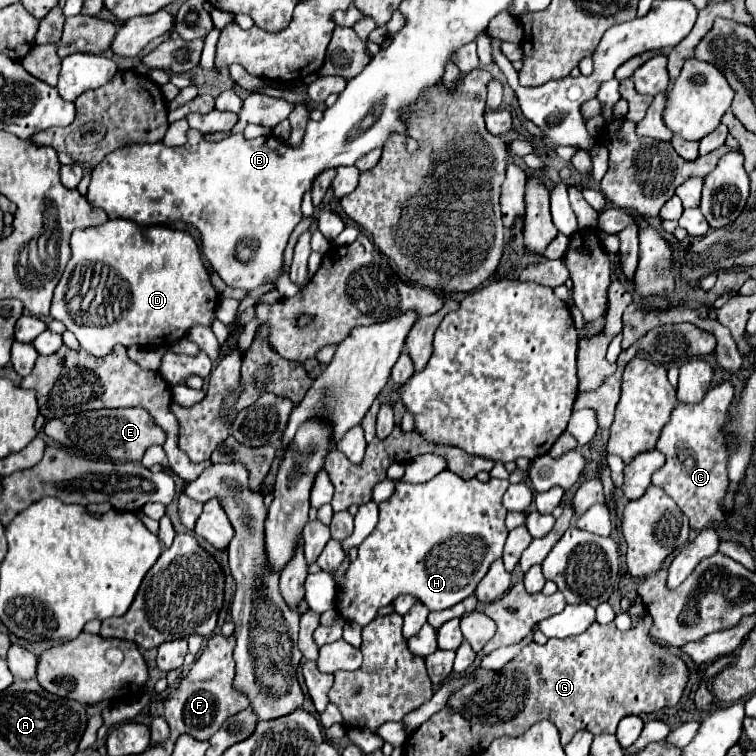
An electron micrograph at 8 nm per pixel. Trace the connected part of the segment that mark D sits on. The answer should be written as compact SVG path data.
M114 218L100 226L74 230L70 248L72 258L54 290L50 316L60 320L88 354L102 358L116 344L168 348L184 338L190 326L210 326L218 292L210 284L200 248L186 230L172 226L140 226L132 220Z

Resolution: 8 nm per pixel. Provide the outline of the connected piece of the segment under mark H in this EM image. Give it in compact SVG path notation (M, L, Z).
M444 470L422 484L398 482L396 492L386 502L378 504L380 520L372 534L360 544L358 558L350 562L344 580L338 584L336 612L340 612L348 622L352 620L366 626L378 616L380 608L392 604L400 594L416 596L432 612L446 610L474 594L490 564L502 558L504 552L508 530L504 526L506 508L502 506L502 494L508 484L508 480L500 478L492 478L486 484L476 478L464 480L450 470Z

